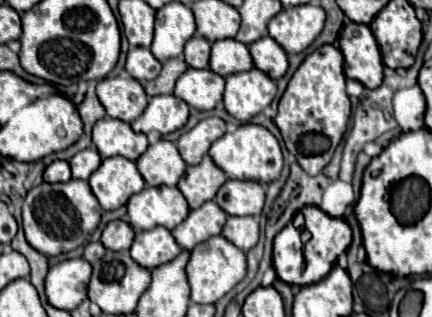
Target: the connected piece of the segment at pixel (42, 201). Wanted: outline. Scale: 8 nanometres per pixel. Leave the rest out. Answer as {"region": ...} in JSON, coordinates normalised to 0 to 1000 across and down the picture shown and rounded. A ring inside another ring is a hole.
{"region":[[[162,565],[153,577],[97,577],[74,590],[51,647],[51,716],[60,760],[97,804],[120,811],[167,792],[204,760],[213,729],[227,716],[236,653],[213,615],[208,584],[185,565]]]}

